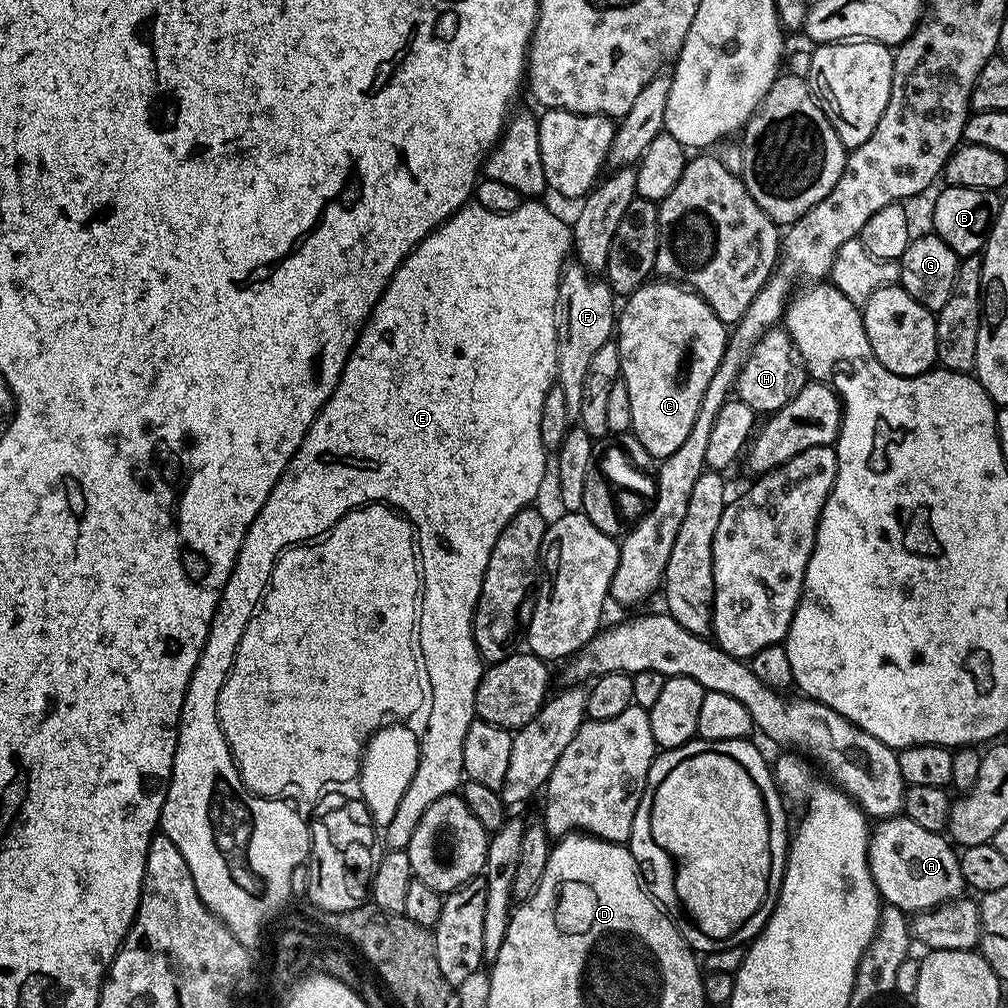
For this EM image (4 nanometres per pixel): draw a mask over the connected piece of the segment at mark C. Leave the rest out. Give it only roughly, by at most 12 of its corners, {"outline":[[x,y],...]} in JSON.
{"outline":[[663,278],[623,301],[614,342],[630,432],[686,442],[730,332]]}

